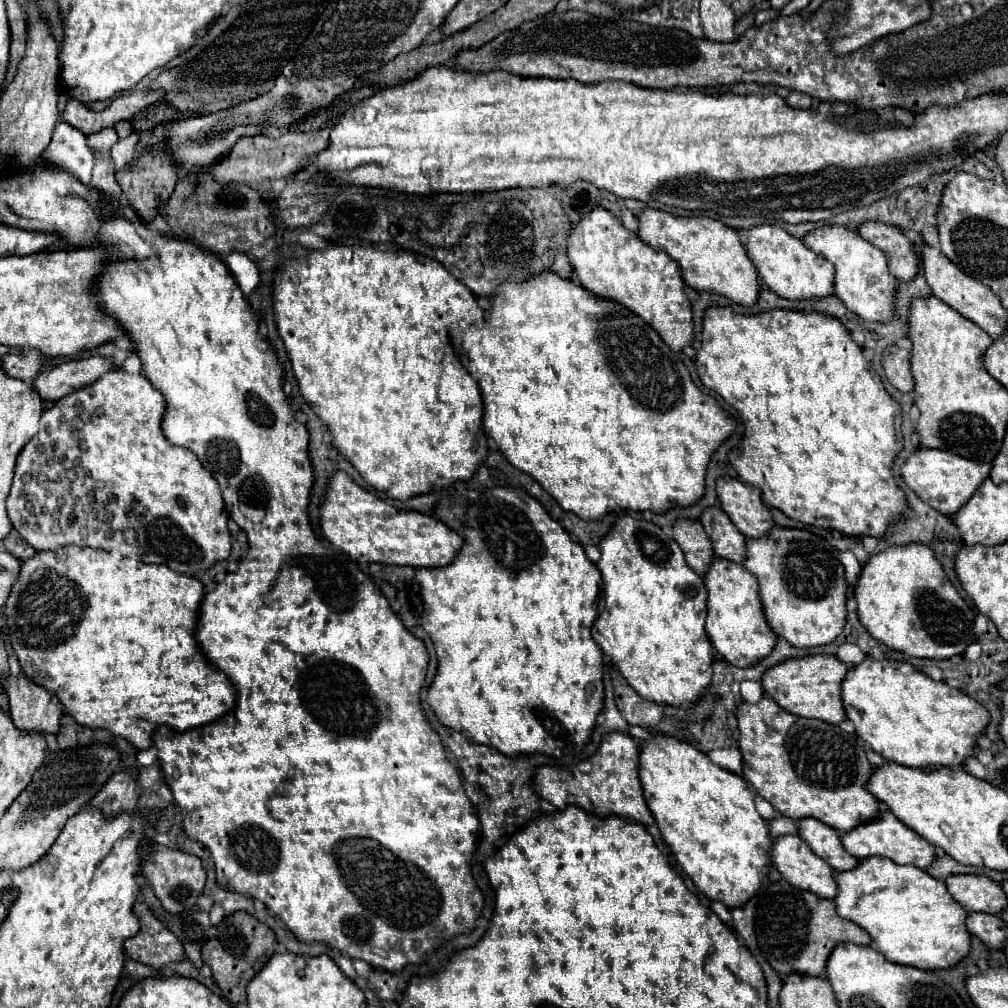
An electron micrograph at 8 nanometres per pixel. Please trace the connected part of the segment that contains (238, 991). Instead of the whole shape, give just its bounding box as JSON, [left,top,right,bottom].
[202,911,274,1005]

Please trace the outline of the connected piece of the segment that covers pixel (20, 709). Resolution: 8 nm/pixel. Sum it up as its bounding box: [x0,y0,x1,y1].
[6,675,64,735]

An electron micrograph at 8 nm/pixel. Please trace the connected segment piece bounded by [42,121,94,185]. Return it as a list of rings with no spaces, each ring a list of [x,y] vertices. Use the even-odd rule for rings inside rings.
[[[58,121],[52,141],[42,157],[72,171],[86,185],[90,183],[90,171],[94,165],[94,157],[86,145],[86,135],[78,131],[76,127],[72,127],[70,123]]]

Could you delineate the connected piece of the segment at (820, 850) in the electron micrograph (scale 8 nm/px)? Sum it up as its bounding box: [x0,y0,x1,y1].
[796,817,858,871]

